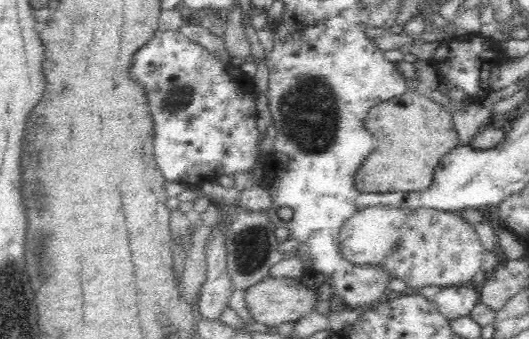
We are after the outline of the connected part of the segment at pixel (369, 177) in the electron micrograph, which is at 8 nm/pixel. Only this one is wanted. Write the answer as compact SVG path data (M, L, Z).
M407 90L395 98L377 103L370 109L365 125L378 140L378 147L357 174L357 189L363 193L391 194L428 189L432 186L438 163L453 151L454 147L460 146L460 136L454 123L452 108L436 103L432 98L420 95L416 91Z

